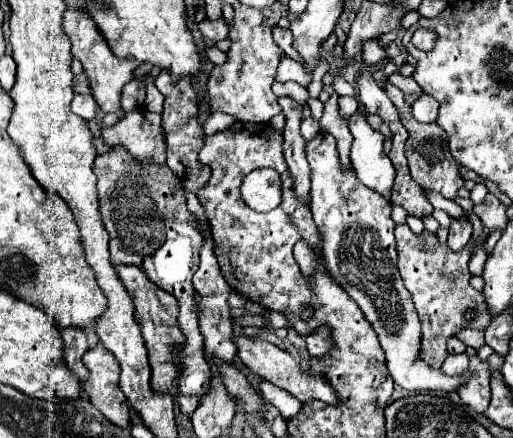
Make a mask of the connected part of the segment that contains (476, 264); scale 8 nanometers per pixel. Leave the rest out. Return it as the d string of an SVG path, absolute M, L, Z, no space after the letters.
M483 241L477 243L475 255L471 257L471 263L469 263L471 275L481 275L483 273L483 267L485 267L485 261L487 261L487 255L485 255L485 251L479 251L479 245L483 245Z

